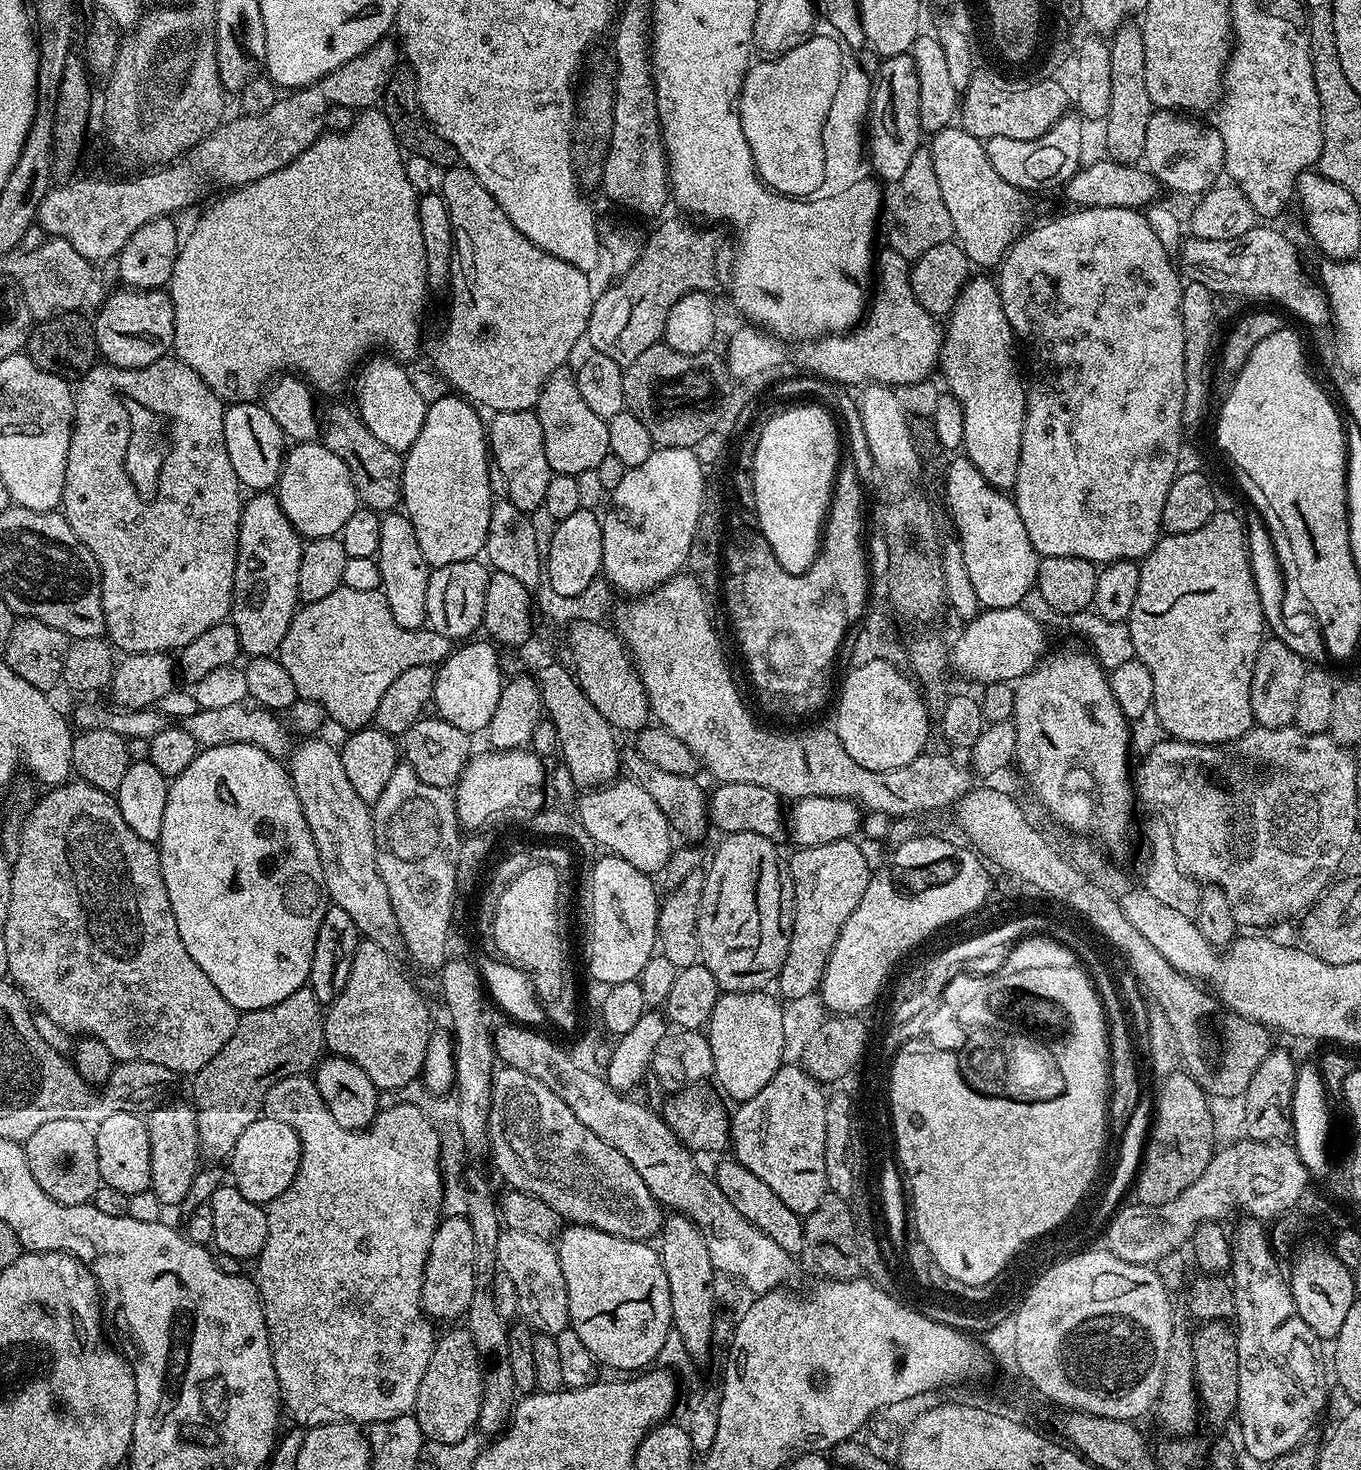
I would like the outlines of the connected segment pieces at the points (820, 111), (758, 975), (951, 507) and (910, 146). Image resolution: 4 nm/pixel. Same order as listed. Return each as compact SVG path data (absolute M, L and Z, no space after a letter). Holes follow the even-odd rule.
M809 35L788 52L781 52L775 58L764 58L761 64L753 63L744 75L740 95L736 102L742 130L749 144L753 146L764 144L764 160L762 156L764 183L779 190L785 196L796 198L815 197L821 191L819 188L824 183L826 184L822 126L826 122L830 102L834 102L834 94L838 91L838 82L842 78L846 63L845 49L835 35L816 35Z
M730 832L716 848L712 865L704 872L702 906L698 910L700 960L724 992L758 992L767 989L786 962L786 950L792 937L792 912L796 909L792 875L788 860L780 857L777 841L753 832Z
M957 455L942 477L944 500L960 535L958 545L964 556L966 570L979 603L984 608L1015 608L1025 603L1028 591L1033 591L1040 560L1022 526L1022 518L1011 495L996 488L970 462L967 456Z
M910 54L890 56L880 68L880 80L875 81L870 115L866 121L866 156L870 168L881 181L894 182L902 178L910 158L922 147L918 118L918 66ZM884 179L884 180L883 180Z

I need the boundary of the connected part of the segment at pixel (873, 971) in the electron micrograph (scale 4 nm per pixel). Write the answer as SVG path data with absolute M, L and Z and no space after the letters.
M918 834L914 842L904 841L903 846L898 849L898 855L890 858L890 866L879 869L869 879L866 894L862 894L864 904L858 902L854 914L846 918L846 926L842 926L838 942L834 942L834 950L830 954L820 983L818 996L819 999L824 999L829 1013L863 1013L863 1008L870 1007L879 998L892 967L905 955L904 960L912 952L911 948L915 949L919 945L919 936L924 936L928 928L936 928L936 924L944 924L946 920L961 916L964 908L971 906L972 901L984 895L987 891L984 872L978 871L970 848L961 844L943 840L940 836Z

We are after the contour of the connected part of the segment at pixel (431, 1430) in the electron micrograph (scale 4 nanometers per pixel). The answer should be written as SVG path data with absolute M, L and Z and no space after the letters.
M452 1326L448 1333L441 1335L434 1346L434 1354L430 1354L430 1366L426 1366L426 1374L422 1374L422 1386L418 1386L414 1415L420 1432L429 1441L437 1444L453 1444L459 1440L469 1439L478 1425L478 1414L484 1397L484 1368L480 1365L482 1355L475 1346L474 1338L467 1327Z

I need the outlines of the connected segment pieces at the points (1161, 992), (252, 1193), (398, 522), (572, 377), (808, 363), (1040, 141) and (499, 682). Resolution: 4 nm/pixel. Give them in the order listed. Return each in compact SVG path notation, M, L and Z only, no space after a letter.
M1136 931L1136 934L1126 944L1117 946L1115 951L1124 957L1123 963L1127 970L1132 973L1133 979L1148 996L1152 995L1154 1004L1170 1022L1180 1047L1180 1064L1183 1071L1188 1072L1190 1078L1194 1078L1194 1082L1198 1082L1198 1086L1202 1086L1202 1090L1207 1096L1222 1095L1227 1097L1227 1095L1236 1092L1243 1096L1250 1086L1250 1078L1254 1078L1254 1070L1258 1070L1262 1058L1266 1058L1266 1054L1274 1047L1273 1033L1258 1022L1248 1021L1246 1018L1229 1011L1211 991L1205 990L1206 992L1203 992L1204 988L1195 979L1184 973L1179 973L1173 966L1170 966L1170 963L1162 958L1162 954L1154 950L1149 939L1145 935L1141 935L1140 931Z
M261 1115L260 1119L250 1122L246 1130L242 1130L242 1138L234 1146L230 1157L232 1163L231 1183L242 1194L242 1198L250 1198L250 1202L266 1206L290 1182L294 1182L294 1174L298 1174L300 1165L300 1139L286 1122L278 1122L278 1118Z
M395 510L381 515L382 542L378 559L383 591L386 602L390 602L390 614L394 614L394 622L403 628L425 627L426 614L426 586L430 566L426 558L422 558L422 546L418 546L418 534L414 534L414 526L409 522L403 511Z
M571 367L558 369L542 386L542 394L534 409L542 426L542 438L546 446L546 462L550 462L553 473L578 477L584 471L596 469L602 458L610 455L608 421L598 418L578 391L576 373Z
M885 247L884 253L879 253L878 256L878 275L874 280L874 291L870 296L870 303L866 309L866 315L862 323L855 330L849 331L847 334L825 334L819 338L813 339L811 342L805 343L804 348L800 352L800 364L801 369L807 370L809 373L815 374L817 377L823 378L825 381L841 386L849 386L848 384L857 384L857 386L863 385L865 382L879 382L881 384L887 384L889 386L907 386L909 384L916 384L920 381L927 381L932 375L934 369L940 363L940 348L944 345L944 332L942 331L942 324L937 317L933 316L931 312L928 312L919 302L916 300L916 295L912 292L912 277L910 275L910 261L906 258L902 258L902 254L898 254L893 248Z
M1066 114L1049 132L1033 140L1015 140L1014 138L990 138L984 141L984 149L990 158L990 166L1010 186L1025 194L1040 192L1043 188L1056 188L1067 184L1074 173L1082 167L1080 155L1084 152L1084 128L1081 117Z
M472 638L453 647L452 653L436 668L432 695L432 700L438 706L437 717L469 734L483 733L487 729L490 718L494 718L500 691L506 683L506 676L500 673L497 645L487 639L484 639L485 641L480 639Z

